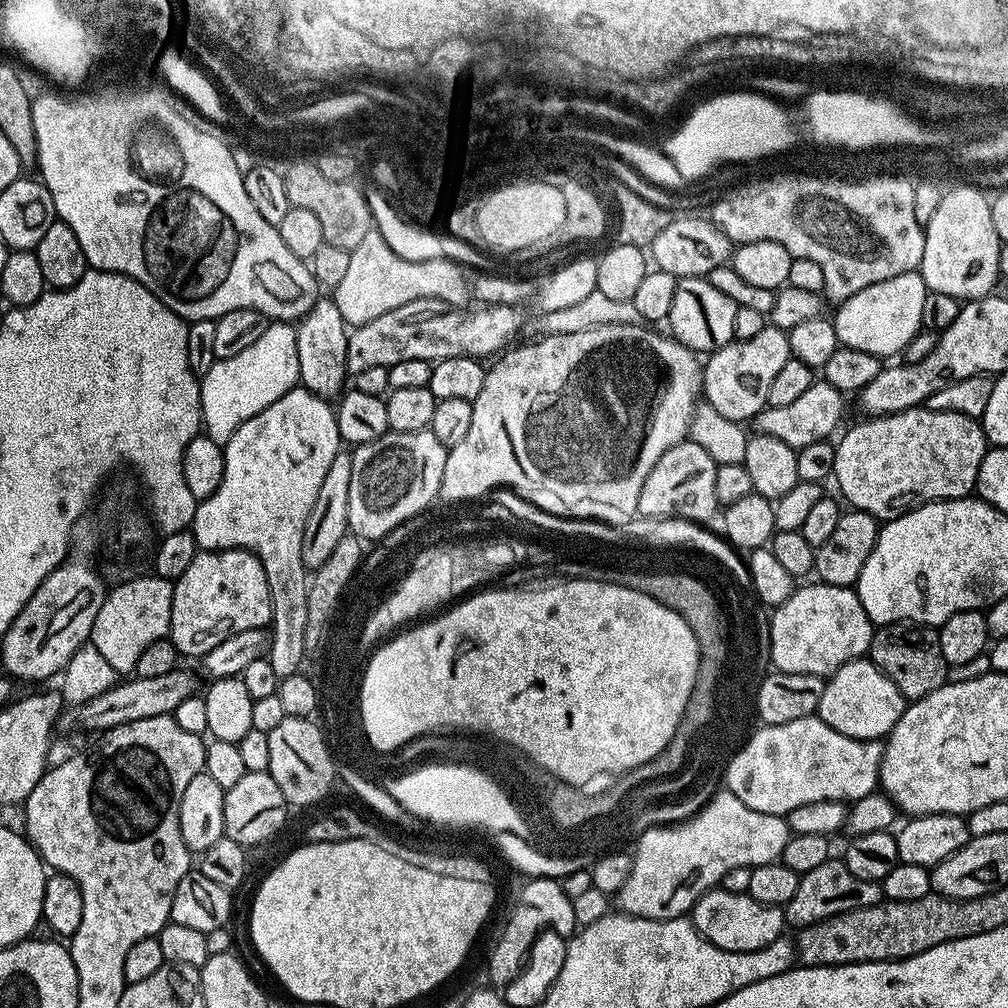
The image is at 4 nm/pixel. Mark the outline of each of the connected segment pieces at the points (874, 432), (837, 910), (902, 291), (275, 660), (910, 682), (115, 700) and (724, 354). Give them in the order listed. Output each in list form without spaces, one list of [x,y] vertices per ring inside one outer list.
[[[927,406],[911,408],[905,412],[895,412],[889,416],[874,416],[861,419],[861,424],[856,424],[841,440],[836,444],[834,454],[834,470],[832,476],[836,484],[840,487],[840,492],[849,500],[851,507],[858,512],[865,512],[875,516],[877,521],[887,522],[900,516],[903,512],[909,512],[911,508],[919,508],[922,504],[931,504],[934,500],[962,500],[965,499],[975,489],[978,478],[978,466],[982,466],[982,458],[988,453],[990,447],[988,437],[984,435],[984,430],[979,419],[967,416],[966,414],[954,414],[953,412],[939,412],[930,410]]]
[[[829,858],[814,870],[801,875],[798,891],[794,893],[794,898],[790,898],[790,902],[783,907],[784,919],[789,929],[799,930],[814,922],[822,922],[838,914],[846,914],[846,910],[862,910],[862,906],[874,906],[883,899],[885,895],[881,881],[857,878],[856,875],[850,874],[843,859]]]
[[[919,271],[898,274],[898,278],[886,278],[886,282],[858,290],[858,294],[839,301],[837,308],[840,309],[834,315],[837,341],[845,348],[866,350],[866,354],[881,358],[895,352],[896,355],[903,353],[906,345],[921,331],[922,304],[928,292]]]
[[[297,386],[292,388],[286,394],[282,394],[282,398],[278,398],[278,402],[266,406],[266,410],[254,414],[254,418],[242,422],[242,426],[238,426],[234,430],[234,434],[231,438],[228,439],[227,444],[223,445],[223,450],[224,473],[222,474],[222,482],[218,486],[218,490],[214,490],[214,494],[210,494],[206,499],[197,503],[196,513],[192,519],[190,531],[192,537],[196,539],[197,549],[219,552],[222,548],[243,548],[246,552],[254,553],[262,562],[262,566],[266,570],[270,594],[272,595],[272,622],[270,625],[272,646],[266,659],[270,662],[270,666],[274,666],[274,674],[278,674],[282,678],[294,676],[303,669],[300,667],[303,666],[304,659],[306,659],[306,610],[308,609],[310,576],[305,569],[304,559],[302,558],[304,527],[306,526],[306,518],[310,518],[310,510],[314,510],[314,498],[318,498],[318,489],[322,486],[323,480],[326,479],[326,470],[330,470],[330,462],[334,462],[334,458],[342,451],[342,441],[333,405],[329,403],[325,397],[315,396],[315,394],[306,387]]]
[[[911,622],[879,625],[873,631],[866,656],[874,666],[878,666],[878,670],[882,670],[882,674],[886,674],[886,678],[890,678],[890,682],[894,682],[894,686],[898,686],[908,702],[926,698],[926,694],[934,694],[934,690],[949,683],[950,666],[942,654],[940,633],[932,626]]]
[[[178,666],[170,674],[162,674],[159,678],[124,678],[115,683],[105,693],[90,698],[84,704],[69,707],[63,713],[63,723],[72,728],[100,728],[107,730],[114,726],[122,726],[126,722],[138,722],[138,718],[154,718],[155,716],[171,716],[172,711],[186,698],[197,695],[196,676],[187,672],[184,666]]]
[[[773,326],[764,327],[749,340],[733,339],[731,344],[722,346],[703,361],[703,399],[724,418],[737,422],[751,421],[768,407],[770,385],[791,355],[787,331]]]

